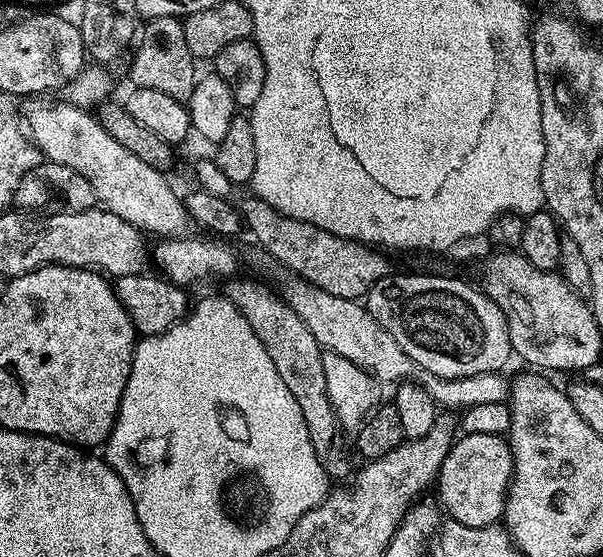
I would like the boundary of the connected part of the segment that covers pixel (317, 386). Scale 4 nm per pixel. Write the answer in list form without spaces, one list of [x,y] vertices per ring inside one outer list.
[[[232,278],[226,284],[228,287],[225,297],[243,314],[245,321],[249,321],[253,333],[257,333],[257,341],[265,345],[265,353],[269,353],[281,381],[285,381],[289,393],[297,397],[301,417],[305,417],[305,425],[309,429],[309,441],[313,441],[313,449],[328,476],[332,480],[339,479],[335,481],[346,480],[352,474],[353,466],[351,467],[351,459],[343,448],[343,439],[339,436],[341,426],[337,413],[334,412],[329,394],[326,393],[322,365],[323,348],[319,346],[313,333],[309,333],[305,321],[301,321],[301,317],[297,317],[297,313],[293,313],[293,309],[289,309],[289,305],[283,302],[274,290],[269,291],[251,279],[239,278]]]

